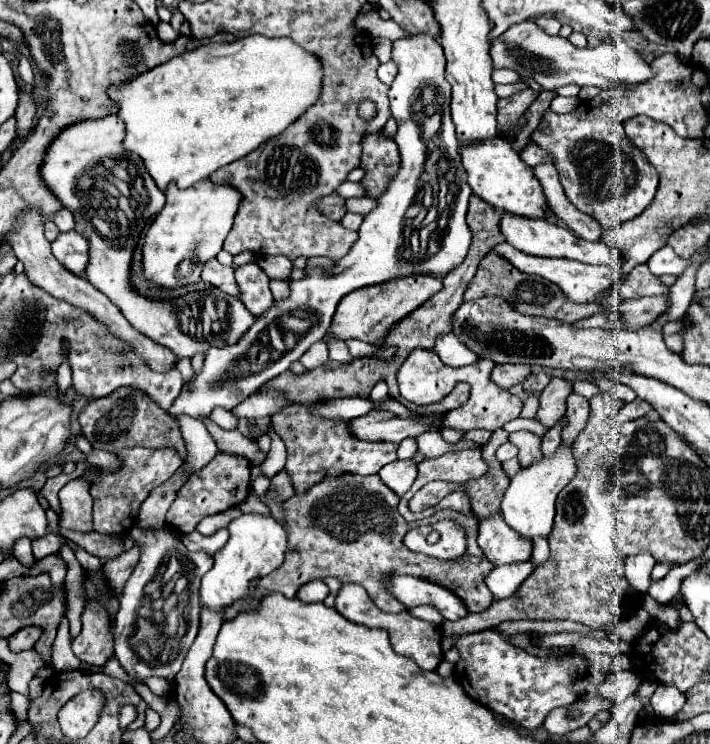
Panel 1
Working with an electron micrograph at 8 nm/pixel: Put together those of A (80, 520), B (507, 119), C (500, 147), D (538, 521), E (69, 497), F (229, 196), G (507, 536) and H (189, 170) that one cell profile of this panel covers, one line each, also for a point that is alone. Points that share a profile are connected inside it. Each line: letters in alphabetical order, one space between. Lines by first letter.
A E
B
C
D
F
G
H

